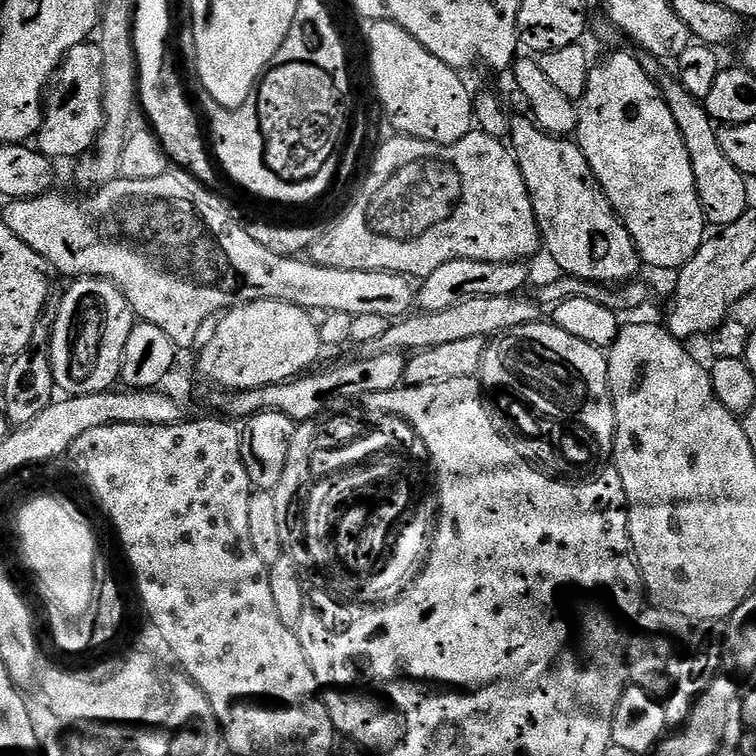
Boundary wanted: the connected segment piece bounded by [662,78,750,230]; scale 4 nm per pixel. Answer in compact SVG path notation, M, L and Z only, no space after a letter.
M679 79L662 88L662 95L670 106L670 114L674 114L674 122L678 122L678 130L682 130L682 142L686 142L686 154L690 154L690 166L694 166L694 182L700 205L704 211L704 219L709 225L717 224L717 229L723 230L726 225L738 222L744 211L750 206L748 200L749 181L726 159L726 154L718 146L716 137L717 125L708 116L703 103L695 100L681 86Z

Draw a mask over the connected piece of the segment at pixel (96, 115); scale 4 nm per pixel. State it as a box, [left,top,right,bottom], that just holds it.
[38,42,104,158]

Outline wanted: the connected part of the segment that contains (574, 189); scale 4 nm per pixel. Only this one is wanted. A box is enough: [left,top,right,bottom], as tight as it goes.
[510,115,642,286]

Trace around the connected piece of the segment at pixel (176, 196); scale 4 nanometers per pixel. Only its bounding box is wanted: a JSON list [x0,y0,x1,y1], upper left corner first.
[2,170,414,350]

